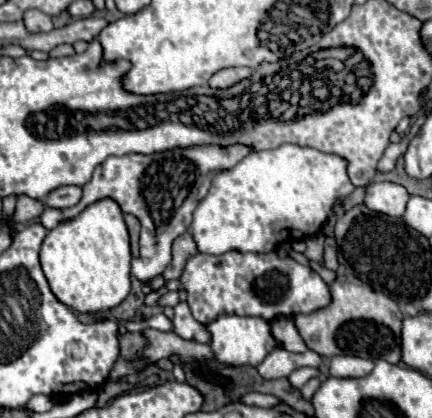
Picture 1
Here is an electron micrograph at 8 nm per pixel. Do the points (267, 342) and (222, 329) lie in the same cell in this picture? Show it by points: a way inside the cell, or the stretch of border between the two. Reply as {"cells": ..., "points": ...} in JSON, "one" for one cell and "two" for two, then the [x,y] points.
{"cells":"one","points":[[242,333]]}

